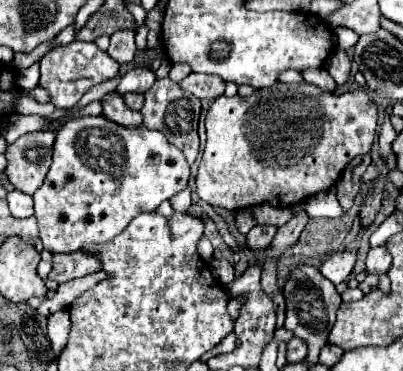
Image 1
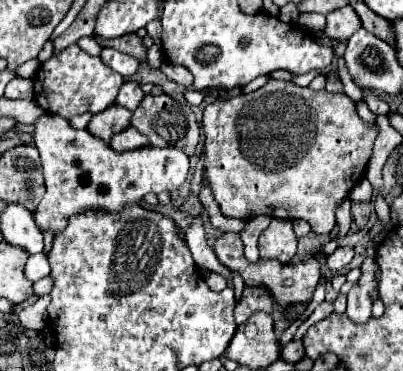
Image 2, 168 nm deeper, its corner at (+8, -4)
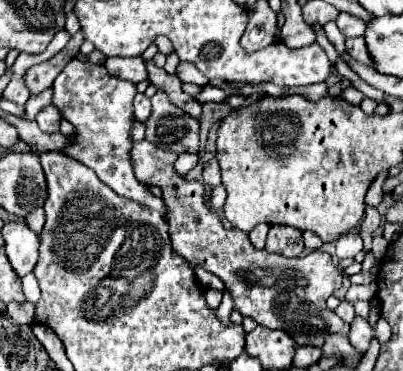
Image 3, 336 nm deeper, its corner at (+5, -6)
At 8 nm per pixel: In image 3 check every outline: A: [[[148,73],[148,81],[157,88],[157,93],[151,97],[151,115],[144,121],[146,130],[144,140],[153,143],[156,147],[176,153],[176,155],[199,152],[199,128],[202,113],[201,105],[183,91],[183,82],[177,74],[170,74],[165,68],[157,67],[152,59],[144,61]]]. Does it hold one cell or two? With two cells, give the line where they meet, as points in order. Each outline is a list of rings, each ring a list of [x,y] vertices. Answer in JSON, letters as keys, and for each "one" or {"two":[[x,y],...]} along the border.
{"A":{"two":[[157,90],[160,89],[174,104],[198,119]]}}

